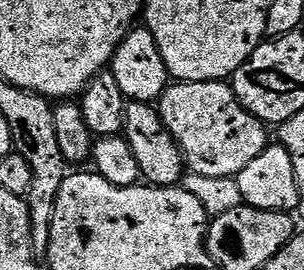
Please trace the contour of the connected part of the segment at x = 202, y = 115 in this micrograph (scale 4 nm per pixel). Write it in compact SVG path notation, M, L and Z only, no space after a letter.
M173 82L158 101L160 120L184 155L187 170L202 177L232 179L270 145L269 128L236 100L227 82Z

